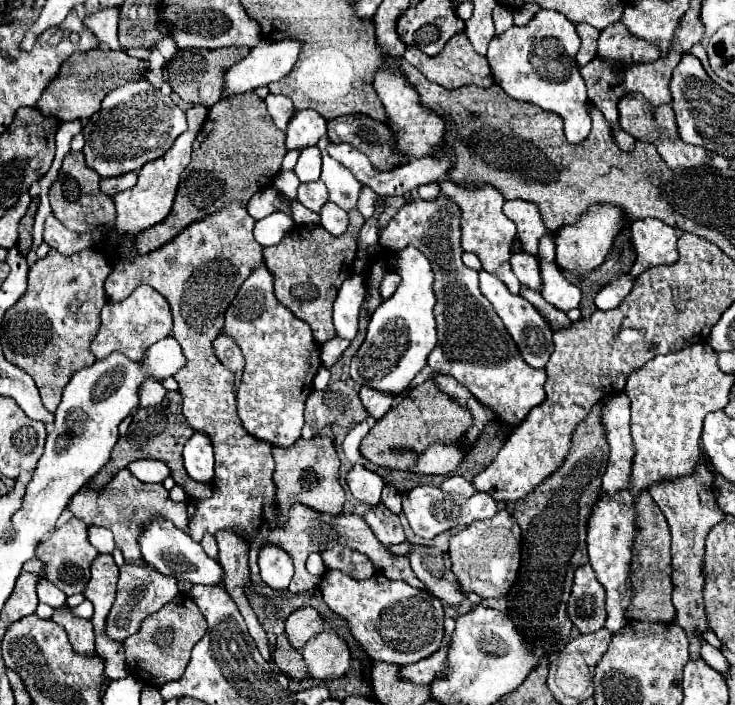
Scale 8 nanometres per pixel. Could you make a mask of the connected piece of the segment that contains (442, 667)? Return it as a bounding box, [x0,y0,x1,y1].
[400,645,448,685]

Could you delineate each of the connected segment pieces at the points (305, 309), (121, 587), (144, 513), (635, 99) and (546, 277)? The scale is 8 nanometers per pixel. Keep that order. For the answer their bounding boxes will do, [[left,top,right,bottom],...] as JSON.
[[264,209,364,345],[106,563,180,641],[68,469,188,561],[618,93,708,167],[538,235,582,311]]

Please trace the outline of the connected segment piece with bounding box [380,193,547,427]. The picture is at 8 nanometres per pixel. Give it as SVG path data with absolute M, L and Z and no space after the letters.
M440 193L434 201L424 201L420 197L414 197L382 229L380 245L390 249L390 251L404 249L406 245L414 245L432 261L432 269L434 269L434 275L436 275L434 291L436 291L436 297L438 297L436 307L434 307L436 323L438 323L438 343L436 343L434 351L430 353L428 365L436 373L452 375L458 383L468 387L468 391L478 401L482 401L484 405L492 407L496 411L496 417L500 421L504 421L506 425L514 427L520 421L524 421L528 411L532 407L540 405L546 398L544 390L544 384L547 380L546 371L545 369L542 369L542 371L540 369L532 369L530 365L524 363L516 343L512 341L512 337L504 329L504 323L498 319L498 315L492 309L490 301L480 293L480 289L478 289L478 273L468 269L462 263L462 253L464 251L460 247L460 211L458 211L458 205L444 193Z

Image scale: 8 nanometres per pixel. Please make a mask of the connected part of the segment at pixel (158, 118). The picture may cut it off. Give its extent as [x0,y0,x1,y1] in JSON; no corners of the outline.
[82,79,188,177]

